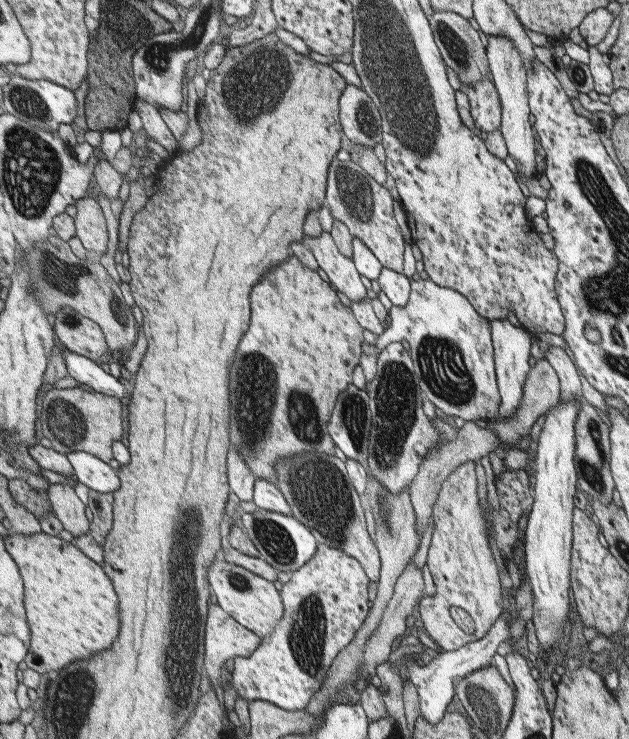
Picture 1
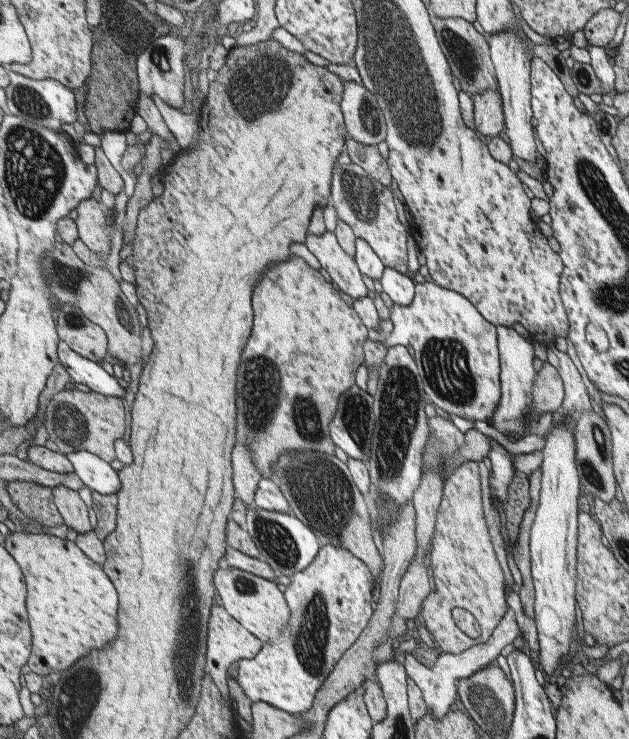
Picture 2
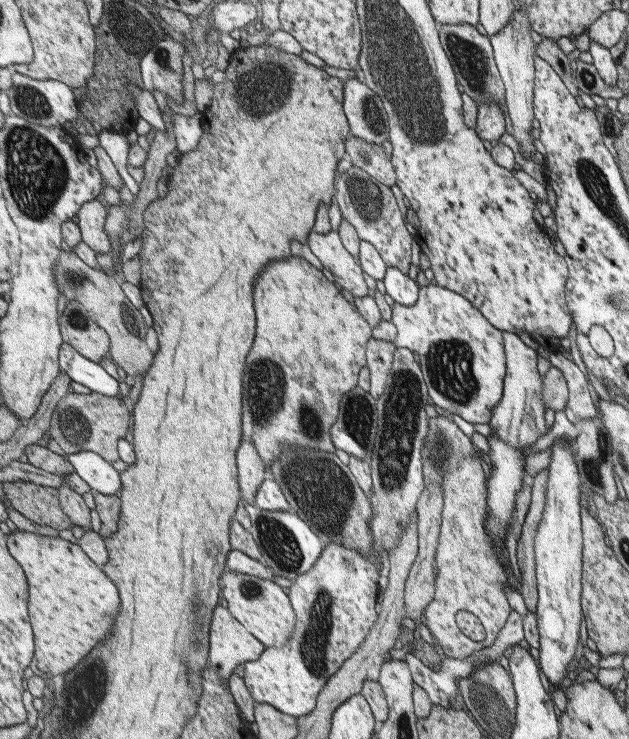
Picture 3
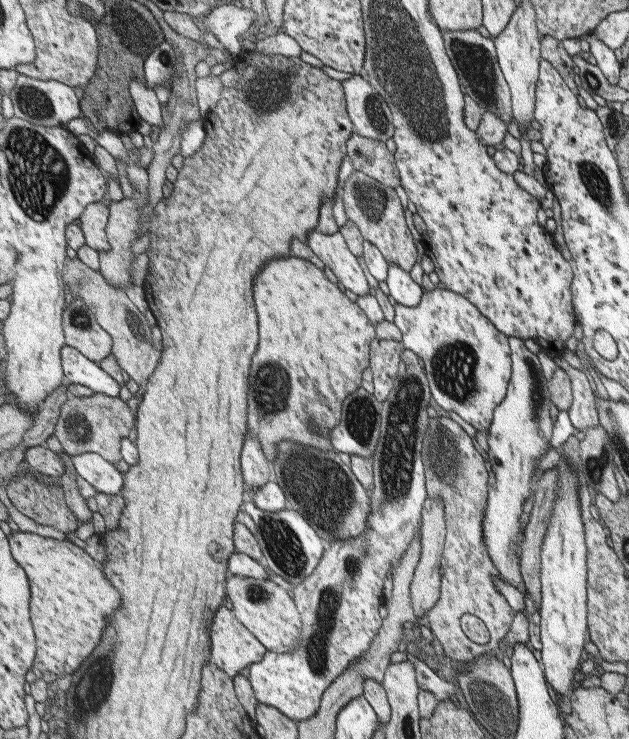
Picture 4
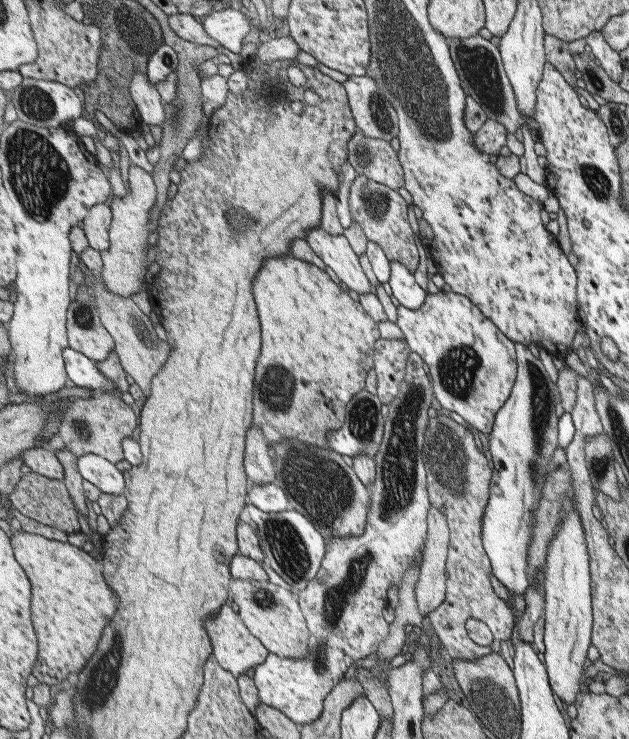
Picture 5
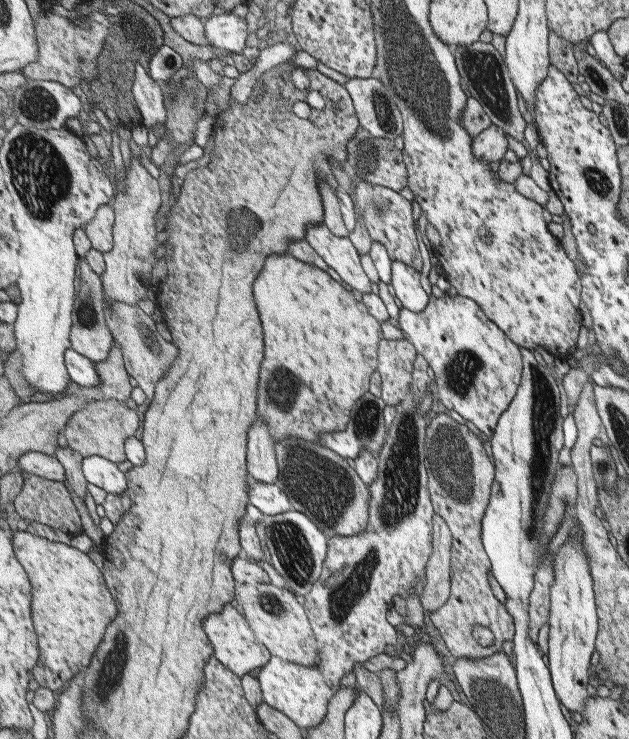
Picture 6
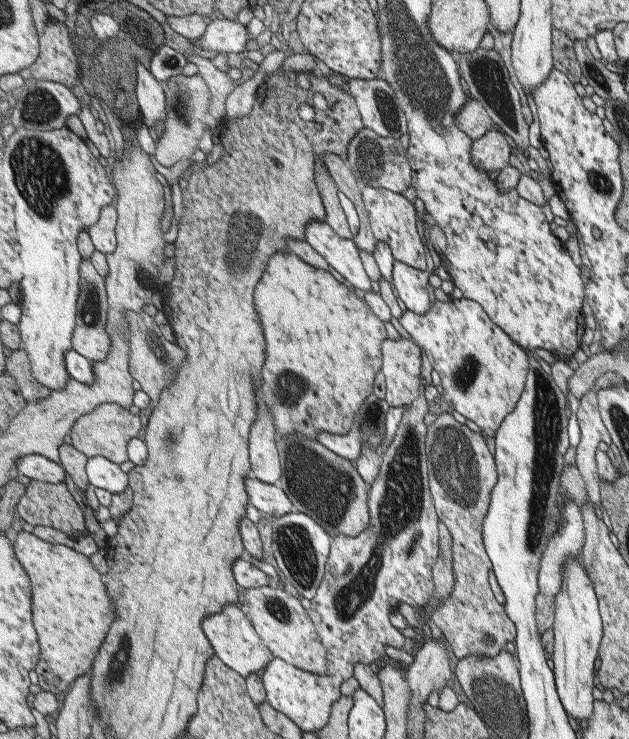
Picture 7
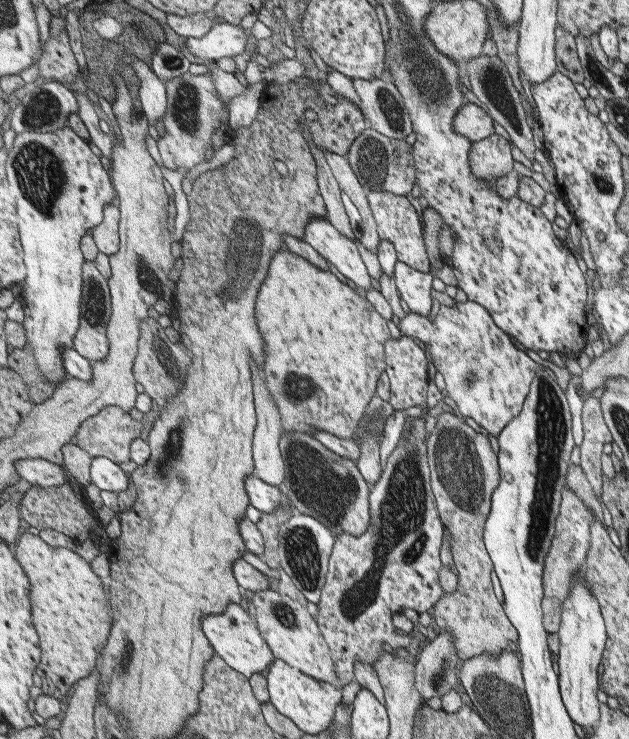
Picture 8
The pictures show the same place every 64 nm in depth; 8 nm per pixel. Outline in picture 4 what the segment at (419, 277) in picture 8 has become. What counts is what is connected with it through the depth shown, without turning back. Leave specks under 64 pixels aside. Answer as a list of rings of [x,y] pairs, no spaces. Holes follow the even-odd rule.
[[[388,264],[387,276],[384,281],[388,288],[388,295],[397,304],[408,307],[417,306],[423,289],[410,278],[408,272],[401,270],[397,264]]]

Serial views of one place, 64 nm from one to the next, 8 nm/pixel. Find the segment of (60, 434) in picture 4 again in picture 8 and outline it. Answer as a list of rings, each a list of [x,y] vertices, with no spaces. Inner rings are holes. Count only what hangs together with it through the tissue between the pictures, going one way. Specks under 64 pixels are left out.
[[[107,406],[94,417],[81,423],[73,442],[83,450],[87,450],[93,458],[106,457],[121,464],[131,461],[131,445],[141,436],[141,432],[143,432],[143,422],[135,420],[129,412],[119,406]]]

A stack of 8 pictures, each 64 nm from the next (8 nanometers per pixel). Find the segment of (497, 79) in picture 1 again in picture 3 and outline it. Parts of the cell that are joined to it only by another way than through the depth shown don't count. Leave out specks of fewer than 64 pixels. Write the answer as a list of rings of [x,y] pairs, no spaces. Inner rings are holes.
[[[525,10],[514,13],[509,24],[503,26],[499,33],[488,35],[493,52],[493,60],[499,72],[499,80],[503,83],[505,94],[505,114],[511,124],[511,136],[517,141],[518,151],[522,156],[530,157],[535,152],[530,136],[531,120],[534,114],[533,104],[533,59],[535,59],[535,44],[530,36],[531,24],[527,20]]]

